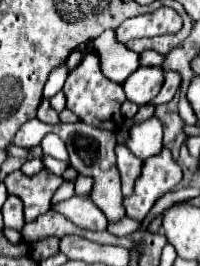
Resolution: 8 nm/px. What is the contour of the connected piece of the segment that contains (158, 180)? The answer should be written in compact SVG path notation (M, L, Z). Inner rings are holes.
M166 148L160 152L160 156L156 154L142 162L142 172L136 178L134 192L122 200L126 214L138 222L150 212L156 200L160 200L166 192L172 192L182 180L182 168L172 158L172 152Z

